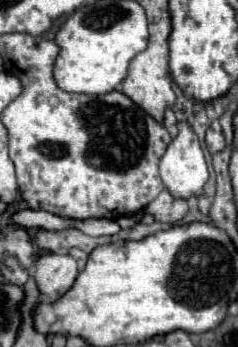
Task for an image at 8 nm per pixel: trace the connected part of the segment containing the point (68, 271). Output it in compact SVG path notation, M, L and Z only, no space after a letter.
M41 255L35 261L35 281L43 299L57 301L75 281L77 263L71 255Z

